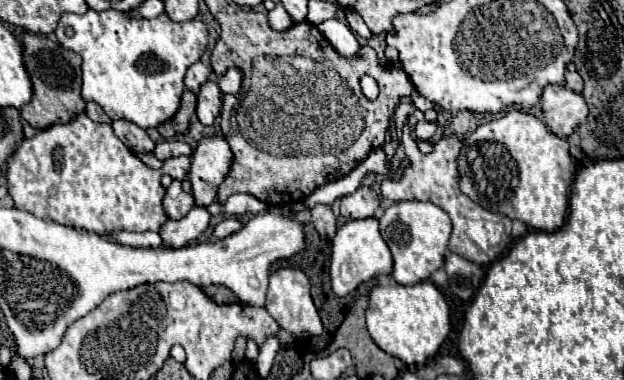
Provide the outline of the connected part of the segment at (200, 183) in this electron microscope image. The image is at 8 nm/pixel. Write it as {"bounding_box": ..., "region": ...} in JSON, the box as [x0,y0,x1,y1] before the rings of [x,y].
{"bounding_box":[188,134,232,206],"region":[[[210,134],[198,140],[188,172],[198,206],[208,206],[216,200],[218,186],[230,172],[232,158],[232,150],[222,134]]]}

